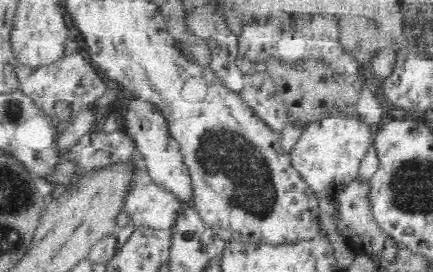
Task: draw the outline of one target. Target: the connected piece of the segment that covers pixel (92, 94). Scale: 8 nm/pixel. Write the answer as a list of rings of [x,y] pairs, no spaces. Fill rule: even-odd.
[[[76,49],[70,55],[64,55],[53,63],[36,68],[24,67],[20,64],[17,67],[17,76],[21,82],[22,93],[29,97],[49,119],[54,121],[56,121],[55,107],[57,107],[57,103],[65,101],[71,107],[73,105],[87,107],[101,98],[111,86],[110,82],[96,69],[96,66],[89,60],[87,61],[87,57],[80,49]]]

